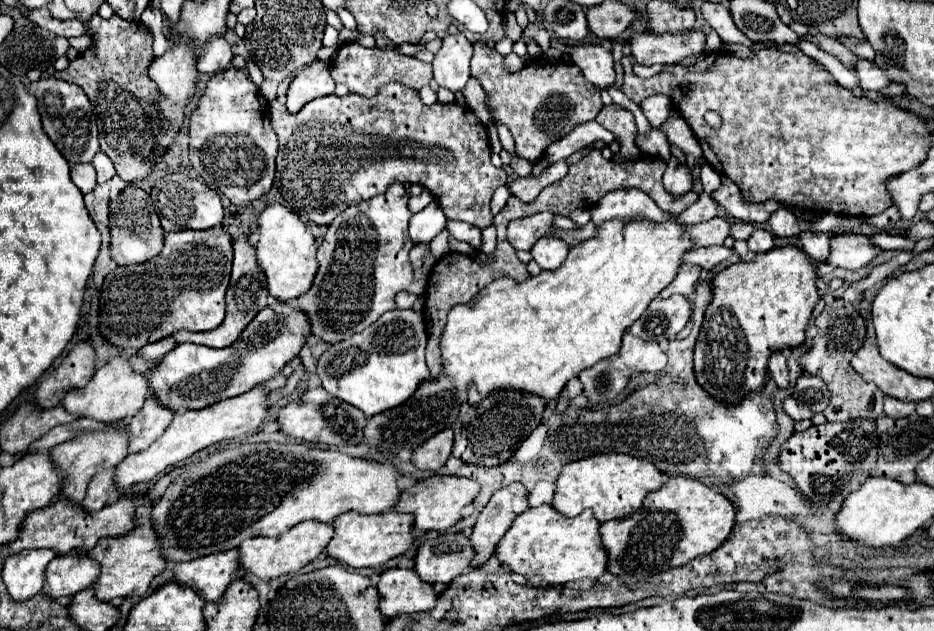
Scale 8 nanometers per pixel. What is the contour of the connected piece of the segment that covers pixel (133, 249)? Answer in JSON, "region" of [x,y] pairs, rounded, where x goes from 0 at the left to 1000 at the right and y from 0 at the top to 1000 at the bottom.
{"region":[[[146,295],[135,298],[133,304],[128,304],[124,320],[120,323],[118,339],[120,339],[118,342],[118,358],[120,358],[120,349],[122,349],[122,365],[118,361],[120,412],[124,412],[128,422],[137,422],[137,418],[158,415],[161,409],[171,403],[173,380],[176,380],[176,365],[171,361],[171,349],[167,342],[165,320],[163,320],[158,304],[146,298]]]}

